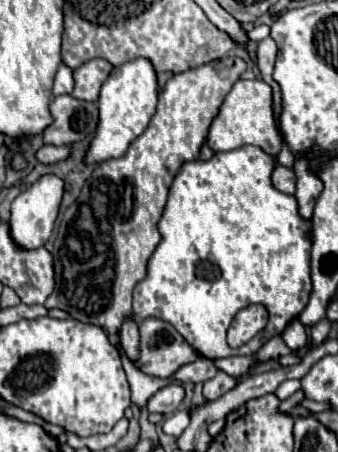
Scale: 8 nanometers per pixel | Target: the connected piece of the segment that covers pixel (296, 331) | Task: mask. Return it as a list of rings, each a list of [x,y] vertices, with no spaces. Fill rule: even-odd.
[[[292,320],[286,326],[286,330],[282,332],[282,338],[290,350],[298,350],[308,344],[308,334],[306,334],[306,328],[302,326],[300,320]]]

